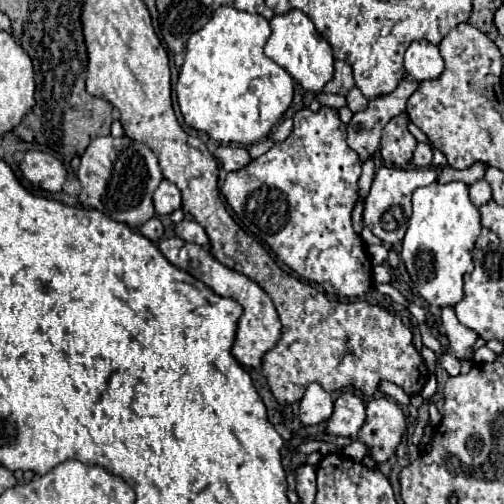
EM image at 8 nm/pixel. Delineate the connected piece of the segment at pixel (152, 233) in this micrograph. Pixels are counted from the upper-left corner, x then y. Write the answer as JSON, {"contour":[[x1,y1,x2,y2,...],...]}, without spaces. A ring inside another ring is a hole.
{"contour":[[158,218,148,220,148,222,140,228,140,234,142,234,142,236,146,236,146,238,150,238,154,244,156,244,156,242,160,242,160,238,162,238,162,234,164,234,162,222,160,222]]}

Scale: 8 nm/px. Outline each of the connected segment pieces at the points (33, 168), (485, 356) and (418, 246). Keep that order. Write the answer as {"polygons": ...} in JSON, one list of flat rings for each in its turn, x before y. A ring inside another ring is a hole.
{"polygons":[[[26,152,20,162,22,176,46,192,60,192,66,180,66,170,58,158,46,152]],[[480,346,476,352,474,352,474,362,494,362,494,360,500,360,502,356,500,354,494,354,488,346]],[[464,182,448,184,430,184,418,188,412,196,414,212,408,222,406,236,402,240,400,258,406,264,406,270,418,288,420,296,438,308,454,306,464,298,462,276,472,272,472,250,476,238,482,230,480,212,470,202,468,186]]]}

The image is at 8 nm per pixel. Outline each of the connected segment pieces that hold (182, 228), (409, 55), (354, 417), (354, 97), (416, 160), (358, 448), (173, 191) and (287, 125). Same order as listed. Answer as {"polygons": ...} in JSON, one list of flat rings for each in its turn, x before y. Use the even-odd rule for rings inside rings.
{"polygons":[[[182,220,176,226,176,236,186,240,186,242,194,242,194,244,200,244,200,246,208,248,208,236,206,236,204,228,194,220]],[[418,40,408,46,404,54,404,66,414,80,422,82,438,78,444,70,444,60,438,52,438,46,428,40]],[[344,392,336,398,334,412,332,412,324,432,334,434,334,436,356,438,364,420,366,420,366,410,364,410,362,398,354,392]],[[352,88,352,90,348,92,346,100,348,100,348,108,350,108,352,112,360,112,360,110,364,110,364,108,368,106,368,100,364,98,364,94,362,94,358,88]],[[418,142,418,148,416,148,414,158,412,158,412,164,416,168,428,168,432,164,432,146,426,144,426,142]],[[355,440,343,449,343,454,352,458,352,460,356,460,356,462,361,462,362,458,368,455,368,448,366,448,366,445]],[[162,180,154,192,156,214,172,214,174,210,180,208,180,204,182,204,182,198,180,198,180,190,176,188,176,184]],[[286,118,284,122,280,122,280,124,278,124,278,126,272,130,272,134,270,134,268,138,270,138,270,140,276,144,276,142,286,140,290,132,292,132,292,120,288,120,288,118]]]}

